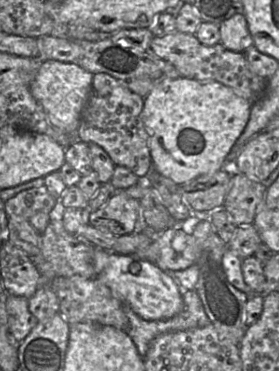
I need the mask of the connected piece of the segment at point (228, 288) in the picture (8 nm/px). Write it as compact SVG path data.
M200 220L196 224L193 237L198 245L197 265L199 269L195 289L202 301L205 313L221 338L229 339L240 347L241 340L248 328L245 324L245 307L248 296L234 287L226 277L222 257L228 249L228 244L219 237L213 224L208 220Z

